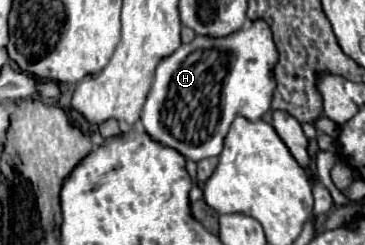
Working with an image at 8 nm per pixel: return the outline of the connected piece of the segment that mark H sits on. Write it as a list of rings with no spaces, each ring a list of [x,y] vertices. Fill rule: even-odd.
[[[263,18],[229,36],[195,36],[189,44],[181,44],[159,62],[141,112],[145,132],[155,142],[177,150],[193,162],[219,156],[223,138],[235,116],[257,120],[269,110],[275,90],[273,66],[277,60],[279,52],[273,32]]]

